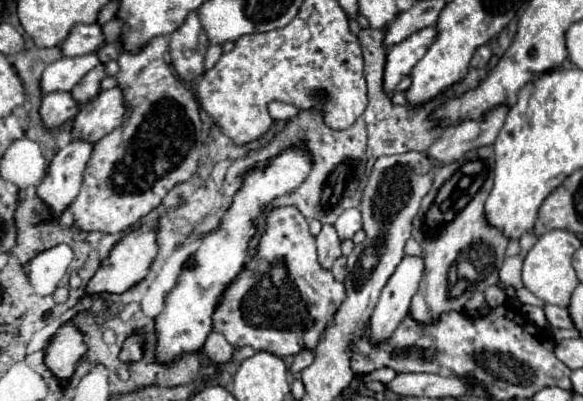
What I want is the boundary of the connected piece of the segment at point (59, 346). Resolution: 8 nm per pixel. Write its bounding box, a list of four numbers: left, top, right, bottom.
[45,322,87,382]

